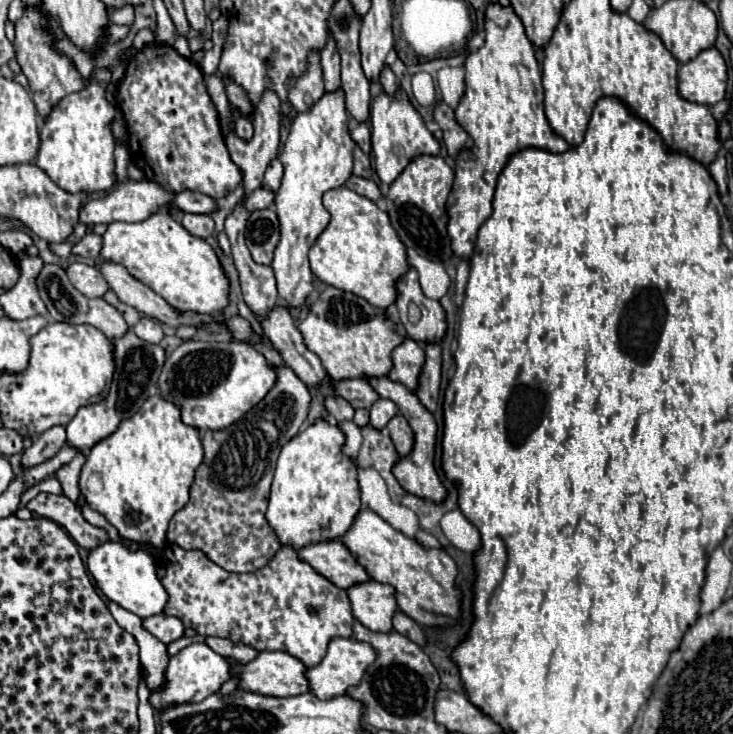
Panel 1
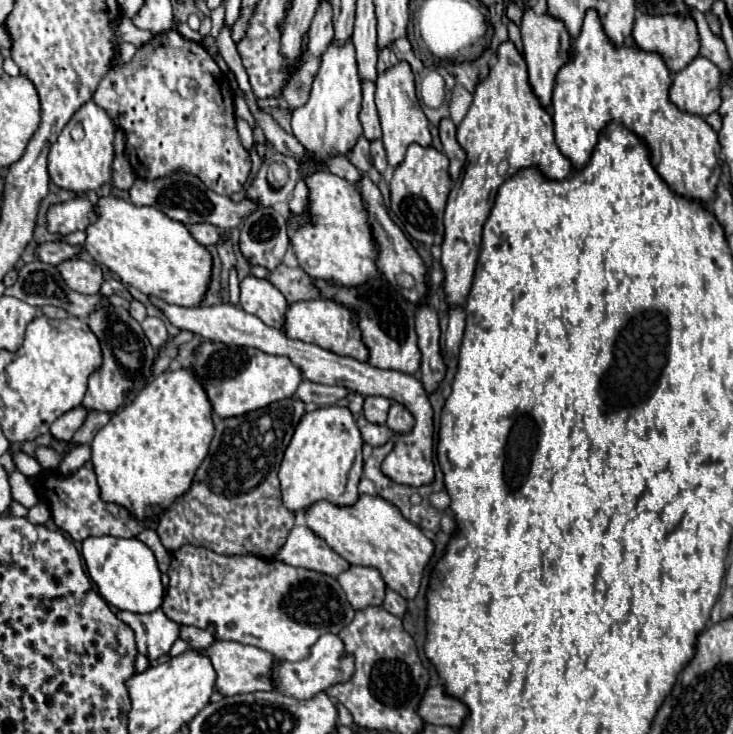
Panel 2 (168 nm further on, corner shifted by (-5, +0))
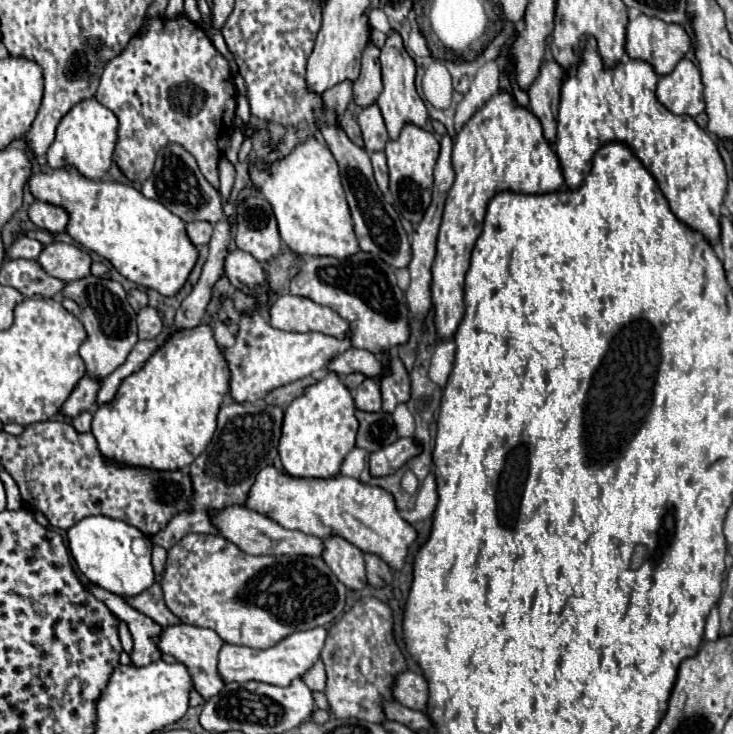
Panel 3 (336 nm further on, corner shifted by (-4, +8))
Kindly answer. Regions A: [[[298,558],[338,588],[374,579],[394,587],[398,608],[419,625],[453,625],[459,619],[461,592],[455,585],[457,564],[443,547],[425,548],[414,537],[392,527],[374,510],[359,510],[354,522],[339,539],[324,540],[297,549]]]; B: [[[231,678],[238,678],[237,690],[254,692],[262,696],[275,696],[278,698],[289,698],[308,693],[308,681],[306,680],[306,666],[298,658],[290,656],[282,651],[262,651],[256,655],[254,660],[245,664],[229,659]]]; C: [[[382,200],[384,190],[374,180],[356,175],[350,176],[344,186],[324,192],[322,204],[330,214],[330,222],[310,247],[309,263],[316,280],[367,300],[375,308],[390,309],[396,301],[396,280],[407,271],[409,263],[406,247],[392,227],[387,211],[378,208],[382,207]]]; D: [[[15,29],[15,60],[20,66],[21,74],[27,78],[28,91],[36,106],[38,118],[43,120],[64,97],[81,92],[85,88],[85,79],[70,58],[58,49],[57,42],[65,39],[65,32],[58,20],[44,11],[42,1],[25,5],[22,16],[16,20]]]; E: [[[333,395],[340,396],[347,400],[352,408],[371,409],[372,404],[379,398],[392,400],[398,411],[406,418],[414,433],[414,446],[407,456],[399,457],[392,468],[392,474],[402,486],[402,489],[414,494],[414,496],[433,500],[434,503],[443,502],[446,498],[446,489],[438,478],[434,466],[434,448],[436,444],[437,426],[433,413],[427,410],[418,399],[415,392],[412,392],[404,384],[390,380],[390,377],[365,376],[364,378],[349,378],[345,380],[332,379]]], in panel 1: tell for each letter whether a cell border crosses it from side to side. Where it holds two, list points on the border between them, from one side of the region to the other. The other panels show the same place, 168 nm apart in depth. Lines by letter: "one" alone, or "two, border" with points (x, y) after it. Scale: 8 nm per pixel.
A: two, border (338, 539), (367, 573), (369, 578)
B: one
C: two, border (344, 186), (362, 195), (379, 204)
D: one
E: two, border (363, 378), (372, 388), (380, 397)

